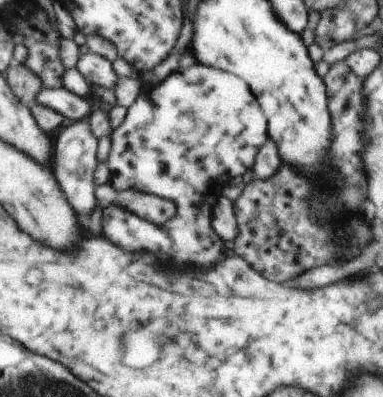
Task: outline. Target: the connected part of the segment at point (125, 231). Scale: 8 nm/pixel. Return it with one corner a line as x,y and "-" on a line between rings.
197,61
193,66
186,69
182,68
180,71
173,73
173,75
171,75
171,77
164,83
156,85
153,91
149,91
149,93
142,95
136,106
133,107
131,113
126,118
126,123
123,123
123,126
120,129
113,131
111,137
114,142
114,147
108,166
112,173
110,183
115,189
118,191
135,189
141,192
161,195
161,197
167,197
167,199
173,199
173,201
179,203
179,211
177,217
175,217
170,224
159,226
154,222
149,222
146,218
133,213
133,211
126,209
125,206
114,204
109,208
105,208
103,219
105,227
104,234
112,241
115,241
117,245
123,245
125,249
131,249
131,251
155,251
155,253
163,255
163,261
175,261
173,267
177,268
181,268
183,265
187,265
187,267
197,265
197,267
210,268
211,266
215,266
218,262
225,260
227,258
226,251
228,249
225,247
225,240
219,236
219,233
217,233
213,226
213,205
209,205
209,201
219,201
219,193
221,193
221,189
223,189
227,183
231,183
237,175
244,175
247,169
253,167
253,161
256,161
255,155
258,155
261,152
262,146
269,140
265,115
263,114
256,97
253,96
253,93
249,90
249,85
246,81
243,81
242,78
236,77
230,72
221,69
213,69
213,67
207,67
207,65
203,65
203,63

